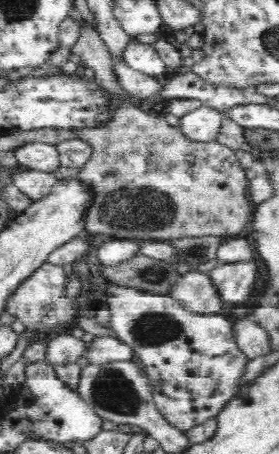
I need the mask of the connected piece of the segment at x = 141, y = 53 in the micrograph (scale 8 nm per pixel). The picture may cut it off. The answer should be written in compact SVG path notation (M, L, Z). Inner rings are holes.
M131 41L124 52L126 64L140 74L165 79L167 71L156 46L145 42Z

